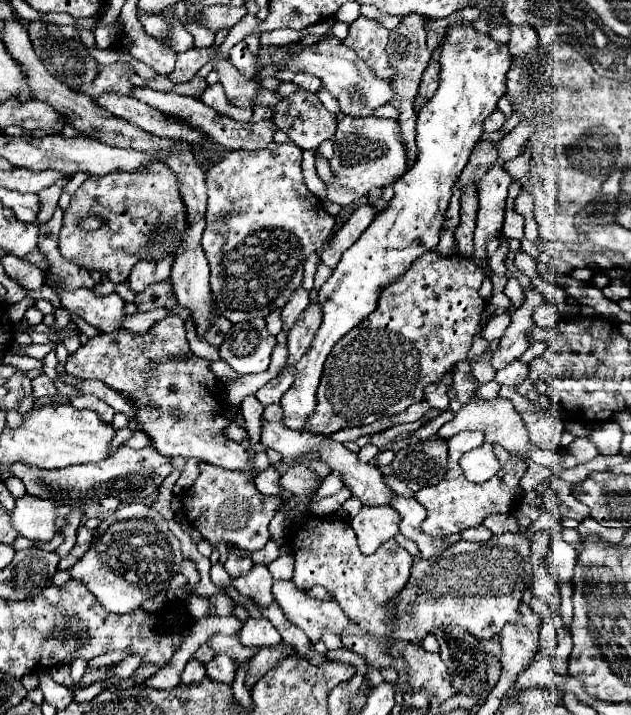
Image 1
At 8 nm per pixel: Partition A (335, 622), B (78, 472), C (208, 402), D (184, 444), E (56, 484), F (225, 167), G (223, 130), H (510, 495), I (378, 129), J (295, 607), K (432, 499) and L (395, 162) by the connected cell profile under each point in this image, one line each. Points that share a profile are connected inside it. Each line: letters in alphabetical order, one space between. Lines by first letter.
A J
B E
C D
F
G
H K
I L

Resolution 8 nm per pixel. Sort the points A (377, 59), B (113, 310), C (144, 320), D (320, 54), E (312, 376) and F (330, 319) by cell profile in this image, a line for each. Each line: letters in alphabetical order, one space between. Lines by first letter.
A
B
C
D
E F

